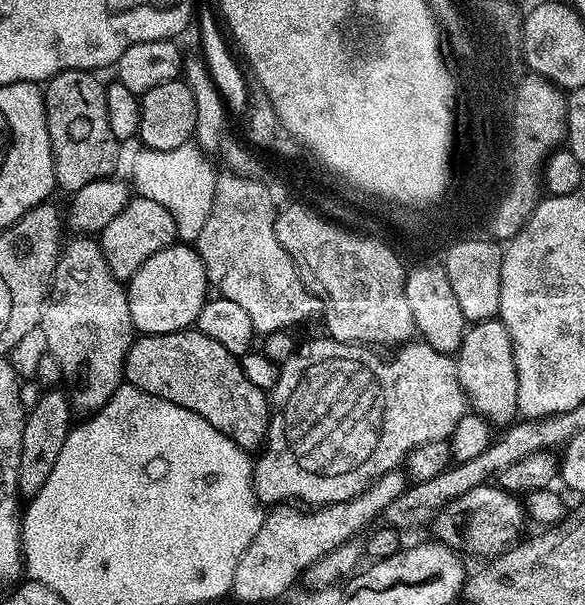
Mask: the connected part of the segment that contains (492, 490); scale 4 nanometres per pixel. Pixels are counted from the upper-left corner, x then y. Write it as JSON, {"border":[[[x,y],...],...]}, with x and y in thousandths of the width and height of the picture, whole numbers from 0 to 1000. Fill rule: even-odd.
{"border":[[[846,800],[809,807],[809,813],[795,813],[795,820],[771,830],[750,851],[749,894],[783,911],[798,907],[802,914],[826,922],[819,926],[838,926],[889,894],[887,881],[894,876],[897,836],[894,830],[887,830],[892,828],[882,818]]]}

